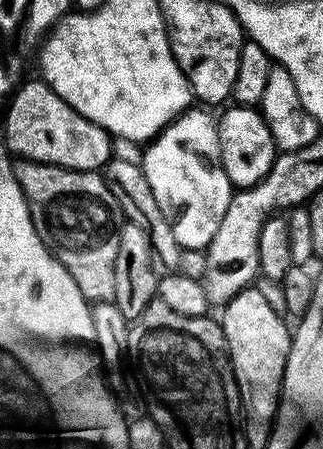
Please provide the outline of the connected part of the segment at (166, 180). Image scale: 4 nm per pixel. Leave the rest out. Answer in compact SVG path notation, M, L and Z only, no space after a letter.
M186 112L173 119L151 144L144 147L145 162L143 169L151 184L151 192L155 192L155 200L159 200L159 208L164 214L171 215L175 240L182 251L204 251L211 244L215 232L219 232L219 224L227 212L227 204L235 193L235 187L230 184L227 172L220 164L219 136L217 122L209 114L193 114Z

